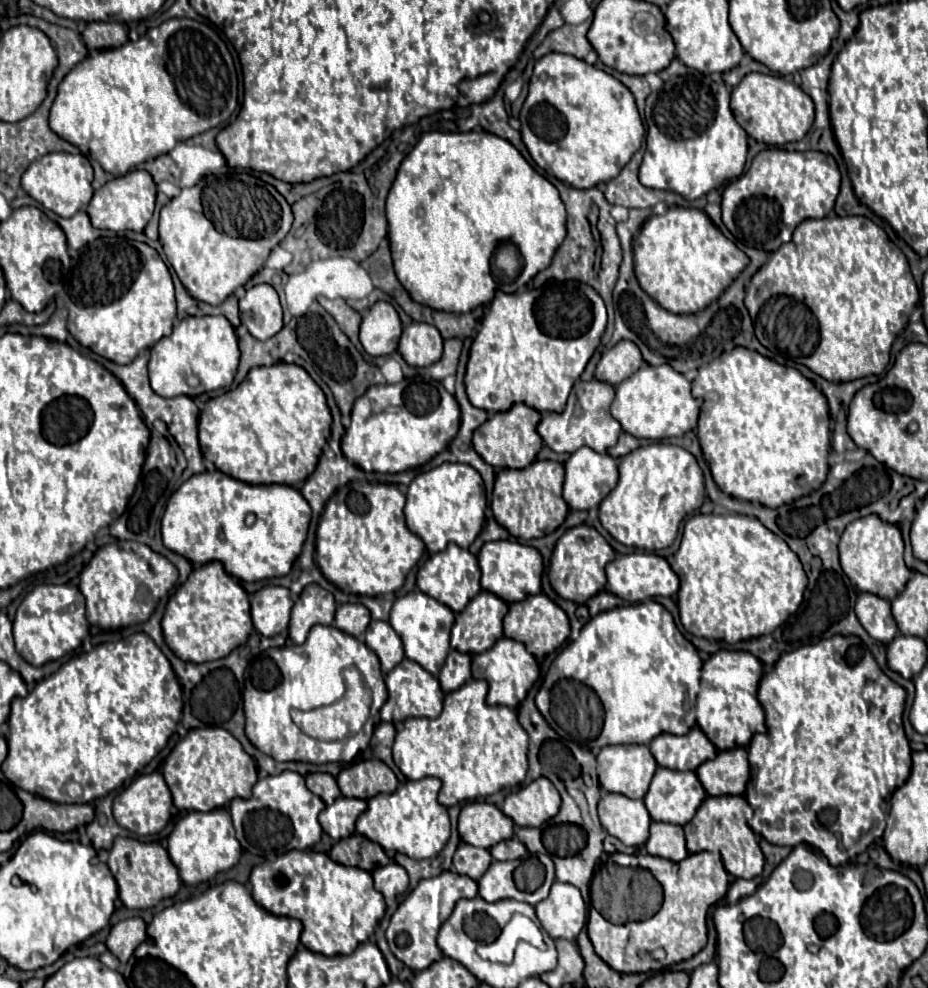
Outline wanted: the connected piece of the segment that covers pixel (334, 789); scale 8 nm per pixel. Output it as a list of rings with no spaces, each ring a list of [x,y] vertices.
[[[325,772],[307,774],[307,788],[309,788],[313,794],[317,794],[325,804],[333,804],[335,798],[341,796],[335,776],[325,774]]]

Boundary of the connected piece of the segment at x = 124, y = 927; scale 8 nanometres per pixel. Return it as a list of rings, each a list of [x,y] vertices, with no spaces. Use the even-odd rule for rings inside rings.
[[[127,918],[117,922],[107,938],[107,948],[125,964],[133,950],[143,942],[145,934],[145,922],[141,918]]]

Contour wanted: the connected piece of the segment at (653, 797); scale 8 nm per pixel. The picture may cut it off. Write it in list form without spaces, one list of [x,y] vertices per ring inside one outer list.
[[[659,766],[643,800],[653,820],[683,826],[695,816],[705,796],[707,792],[695,772],[679,772]]]

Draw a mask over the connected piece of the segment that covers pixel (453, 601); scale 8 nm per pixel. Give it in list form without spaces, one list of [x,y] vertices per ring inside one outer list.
[[[449,544],[443,552],[431,554],[425,560],[425,564],[419,568],[417,588],[429,594],[431,598],[439,600],[441,604],[449,606],[453,612],[461,612],[481,592],[479,578],[481,578],[481,570],[479,570],[477,558],[469,550],[459,548],[457,544]]]

